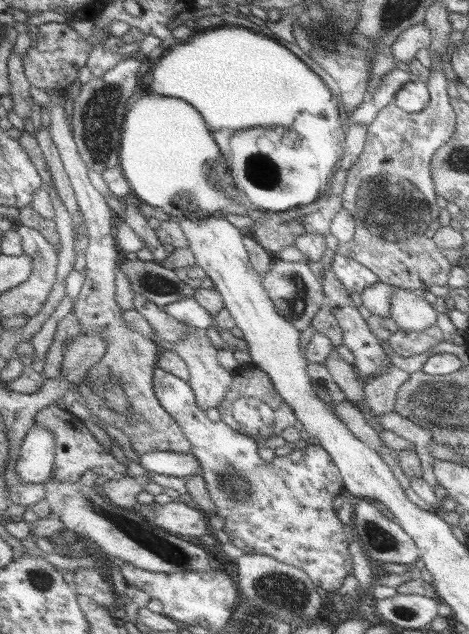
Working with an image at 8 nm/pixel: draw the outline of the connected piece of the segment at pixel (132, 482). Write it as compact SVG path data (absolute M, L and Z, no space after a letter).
M138 461L128 465L131 474L124 479L109 480L101 487L102 493L114 504L124 509L135 510L138 506L136 497L144 491L143 486L151 481L151 477Z

